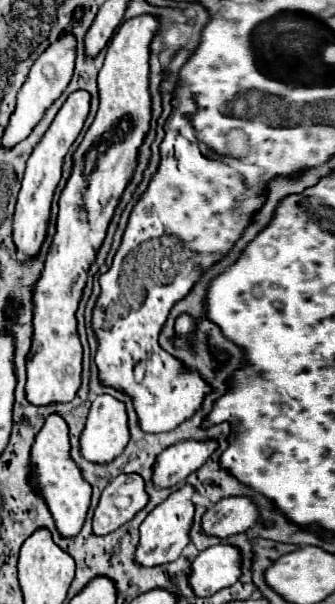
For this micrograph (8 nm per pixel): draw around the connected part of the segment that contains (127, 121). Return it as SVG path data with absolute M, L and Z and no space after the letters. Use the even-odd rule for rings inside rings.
M138 16L132 20L126 20L114 38L108 44L104 66L98 74L98 96L100 106L96 112L96 118L92 126L88 128L84 140L76 148L72 156L72 174L68 178L66 188L60 194L58 200L58 220L56 220L56 234L52 238L52 244L46 254L44 270L40 272L40 278L36 280L36 286L32 286L32 304L34 304L34 316L32 316L32 350L28 352L26 362L26 398L34 406L48 406L56 402L70 402L78 388L80 388L80 376L82 376L82 346L76 334L76 308L82 298L82 290L86 286L88 268L96 258L96 252L106 236L108 224L112 220L114 208L126 188L126 184L132 178L132 170L136 166L138 148L150 128L150 94L148 94L148 44L152 36L158 30L158 22L152 16Z

